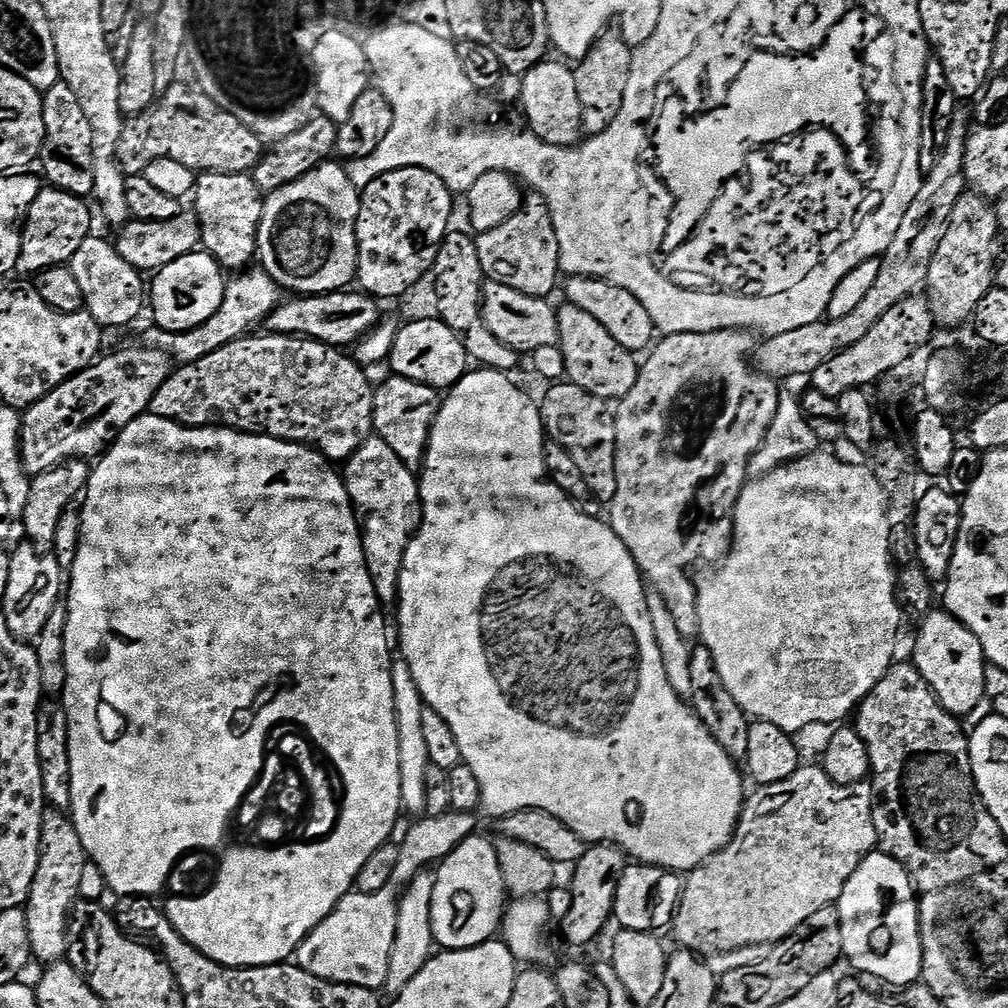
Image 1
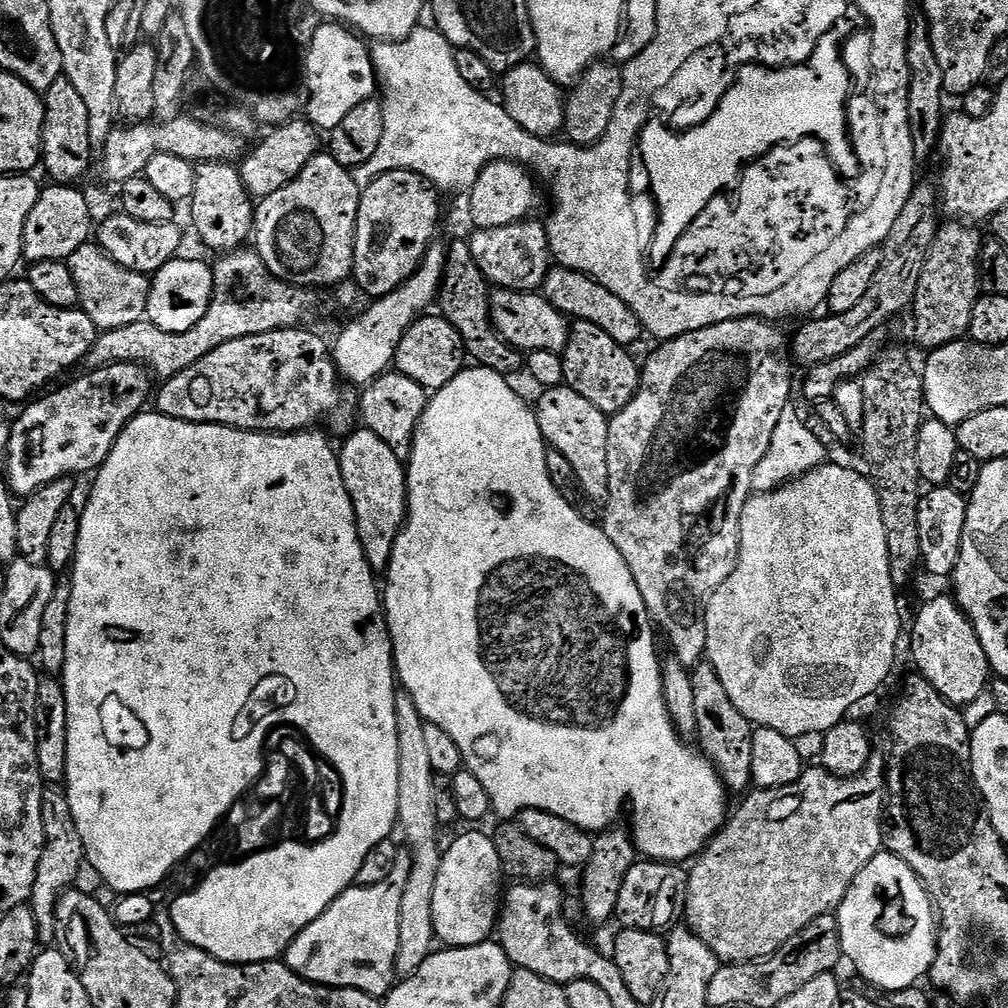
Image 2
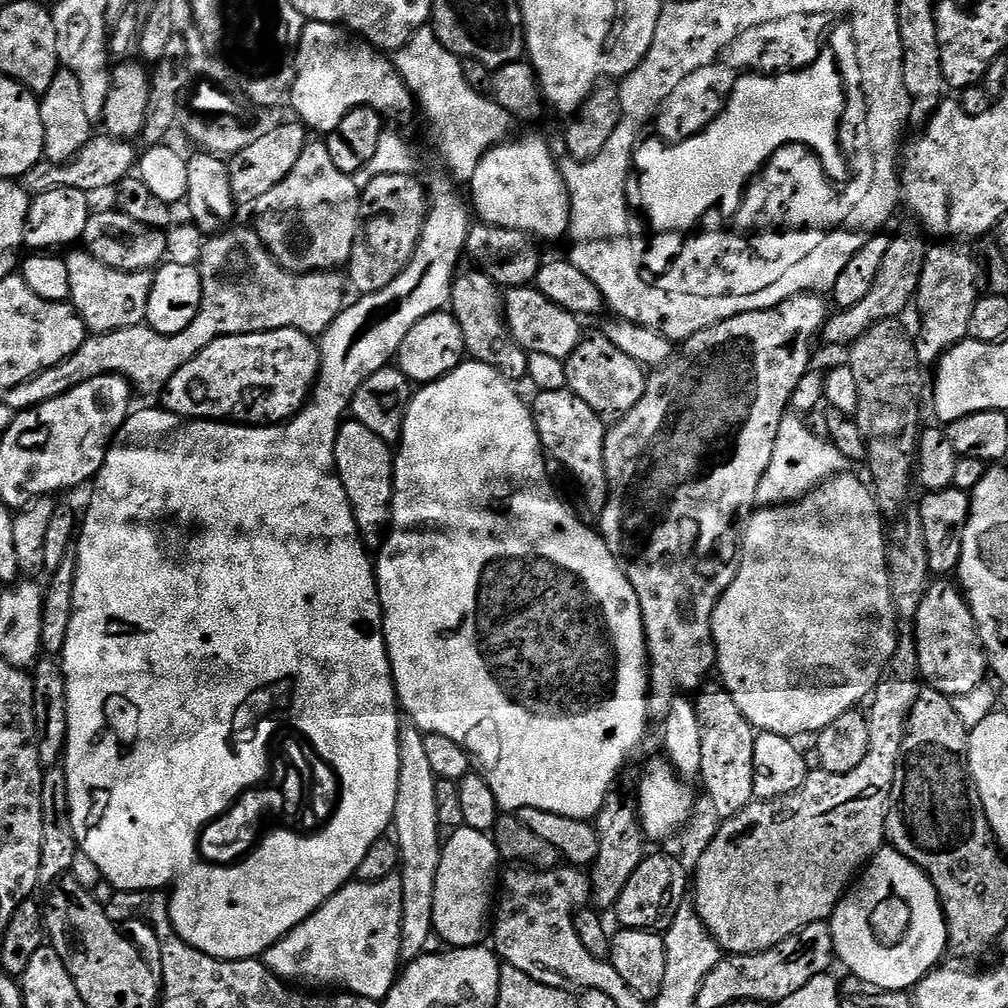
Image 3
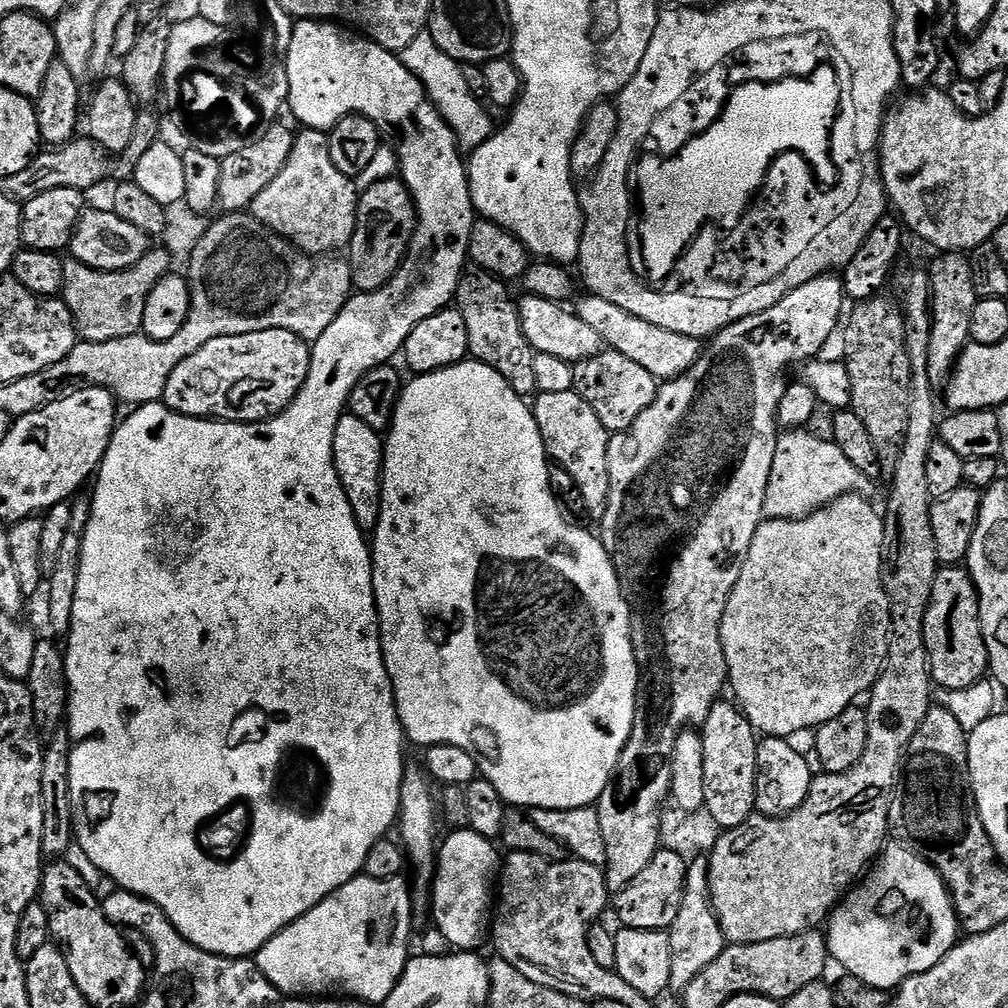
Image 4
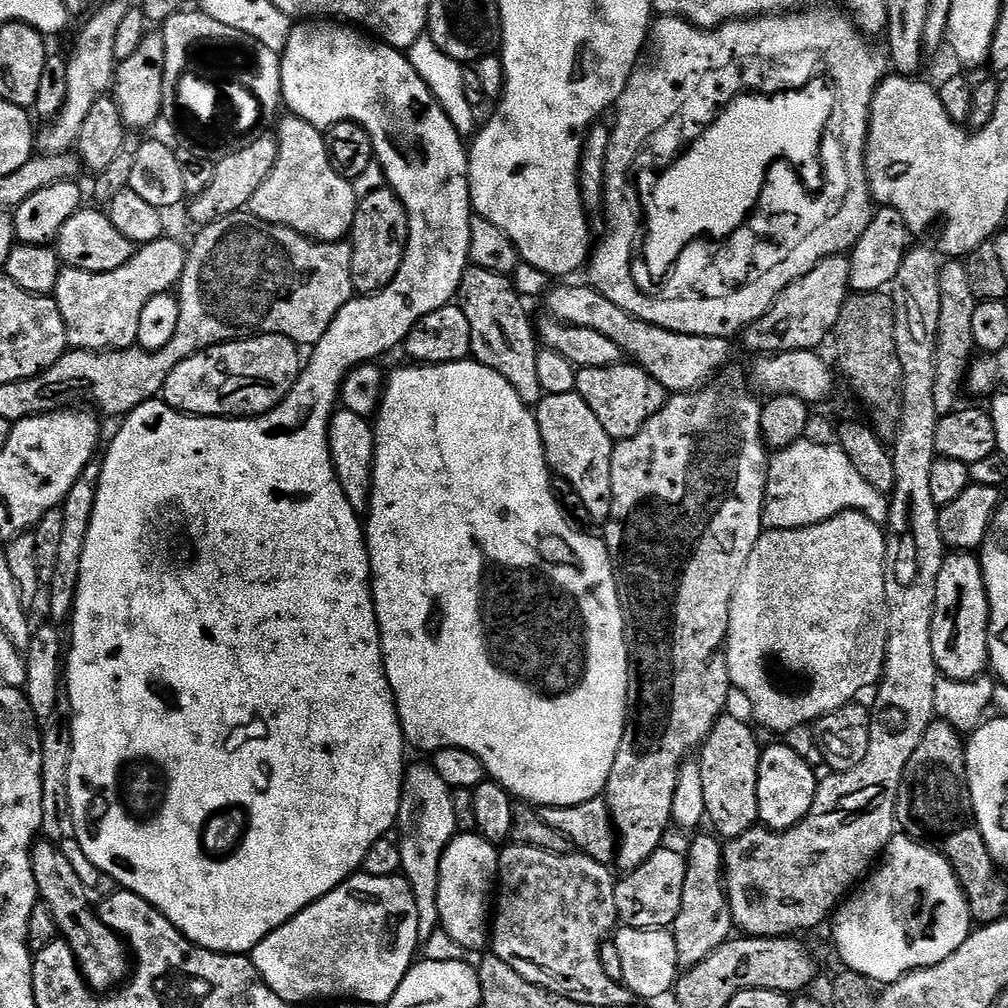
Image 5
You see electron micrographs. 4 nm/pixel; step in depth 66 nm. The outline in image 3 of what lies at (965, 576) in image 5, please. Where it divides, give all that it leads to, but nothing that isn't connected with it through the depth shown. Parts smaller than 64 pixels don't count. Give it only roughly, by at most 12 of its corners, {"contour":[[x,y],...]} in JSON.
{"contour":[[929,583],[914,635],[923,683],[946,697],[990,665],[968,599]]}

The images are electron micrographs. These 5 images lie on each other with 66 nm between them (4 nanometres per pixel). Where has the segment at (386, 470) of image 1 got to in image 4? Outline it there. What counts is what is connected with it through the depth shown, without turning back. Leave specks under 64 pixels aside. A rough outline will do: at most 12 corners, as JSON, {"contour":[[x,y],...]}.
{"contour":[[344,415],[334,466],[358,526],[380,513],[381,433]]}

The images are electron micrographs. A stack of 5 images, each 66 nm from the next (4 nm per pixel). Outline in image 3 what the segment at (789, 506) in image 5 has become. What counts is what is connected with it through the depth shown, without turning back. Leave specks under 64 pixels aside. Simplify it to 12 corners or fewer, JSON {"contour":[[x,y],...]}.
{"contour":[[786,414],[757,505],[795,501],[850,462]]}

